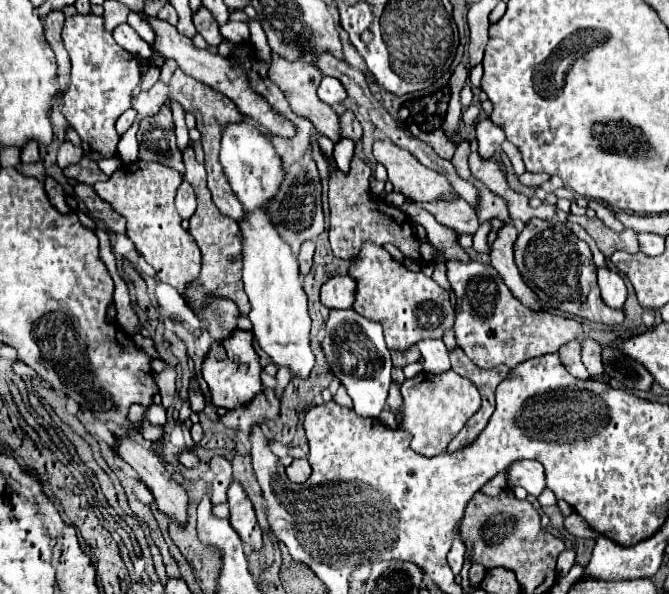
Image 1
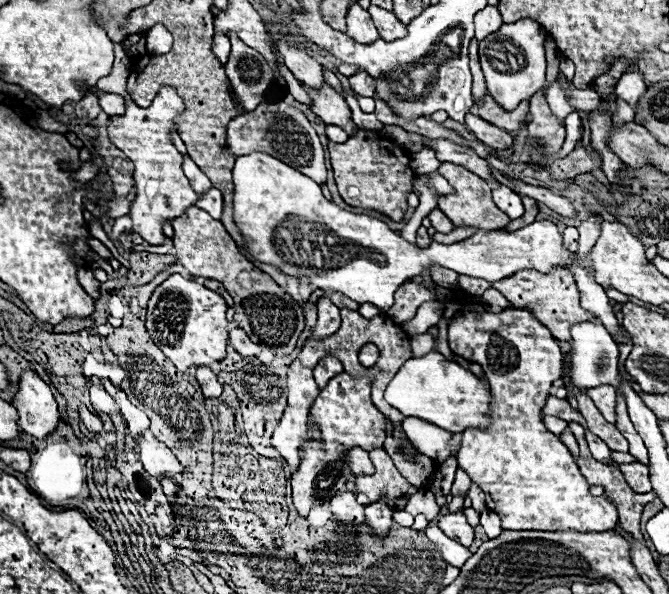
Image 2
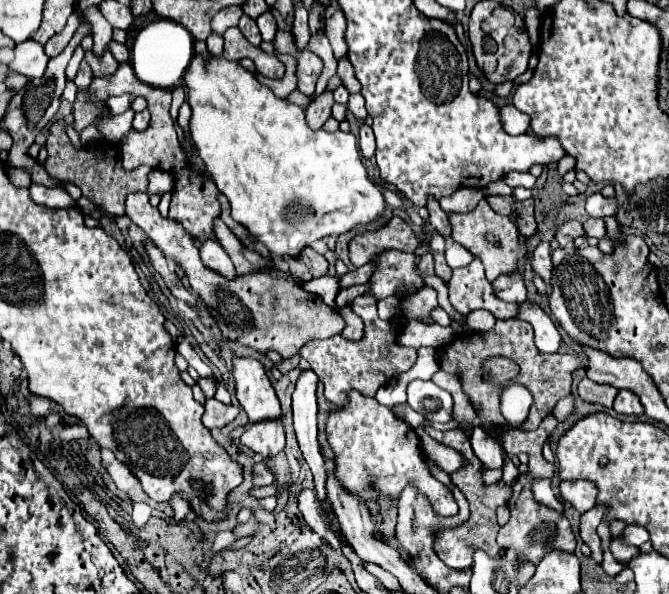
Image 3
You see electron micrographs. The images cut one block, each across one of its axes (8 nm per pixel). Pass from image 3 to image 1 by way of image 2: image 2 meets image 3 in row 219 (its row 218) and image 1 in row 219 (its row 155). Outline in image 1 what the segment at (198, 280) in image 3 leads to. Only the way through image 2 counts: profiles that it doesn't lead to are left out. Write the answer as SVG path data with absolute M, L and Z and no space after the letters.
M136 160L122 164L106 182L96 182L94 190L112 206L114 212L126 218L126 236L156 270L156 278L174 286L184 296L186 284L192 282L200 272L200 250L194 238L182 228L182 218L174 208L176 186L180 186L180 182L182 176L176 168L160 162Z

